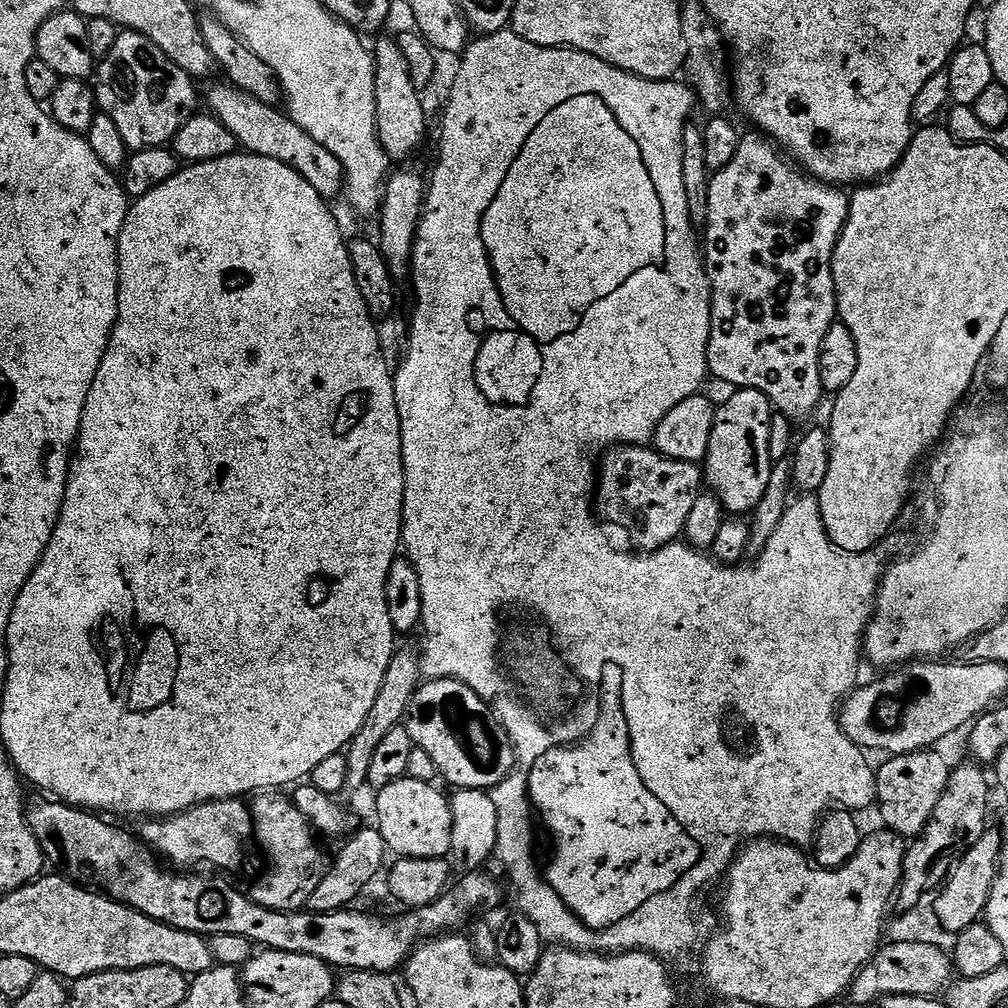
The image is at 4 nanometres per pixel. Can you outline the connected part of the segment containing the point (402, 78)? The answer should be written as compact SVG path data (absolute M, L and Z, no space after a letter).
M381 35L377 42L376 48L374 44L374 63L376 65L376 69L374 70L374 82L372 83L372 106L376 109L376 133L378 134L378 138L382 142L382 146L386 150L386 154L388 155L389 161L392 162L408 162L412 155L415 154L416 151L419 150L420 147L424 144L424 139L428 136L428 116L424 113L424 104L420 101L420 96L422 96L421 89L416 88L414 86L414 78L410 78L410 66L406 62L406 54L402 54L402 50L400 49L399 43L395 39L392 40L388 36Z

